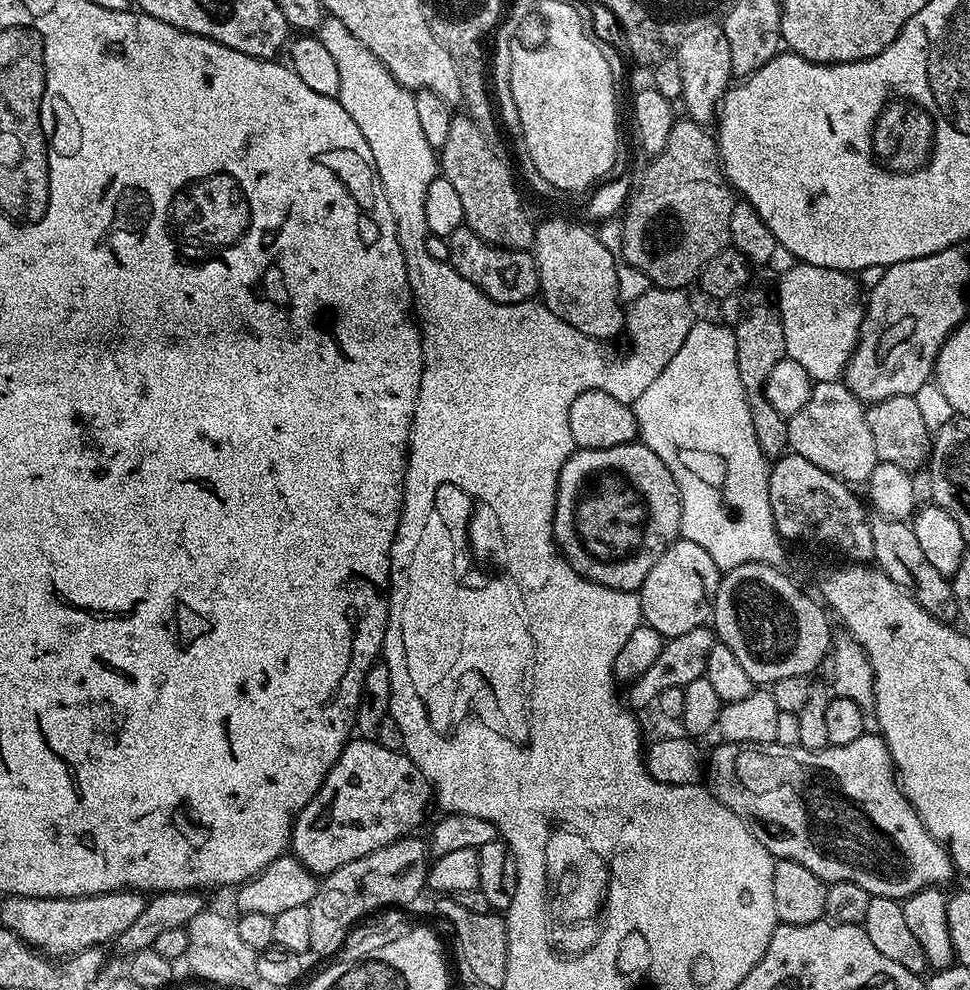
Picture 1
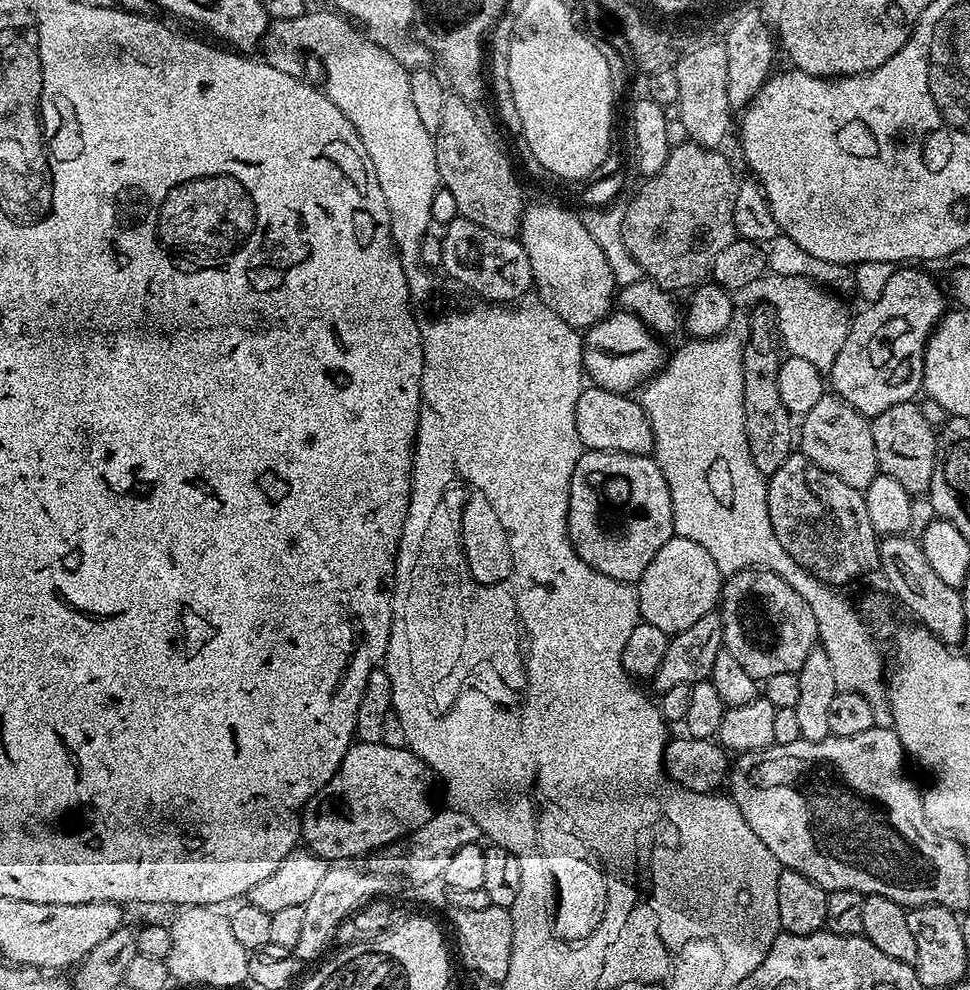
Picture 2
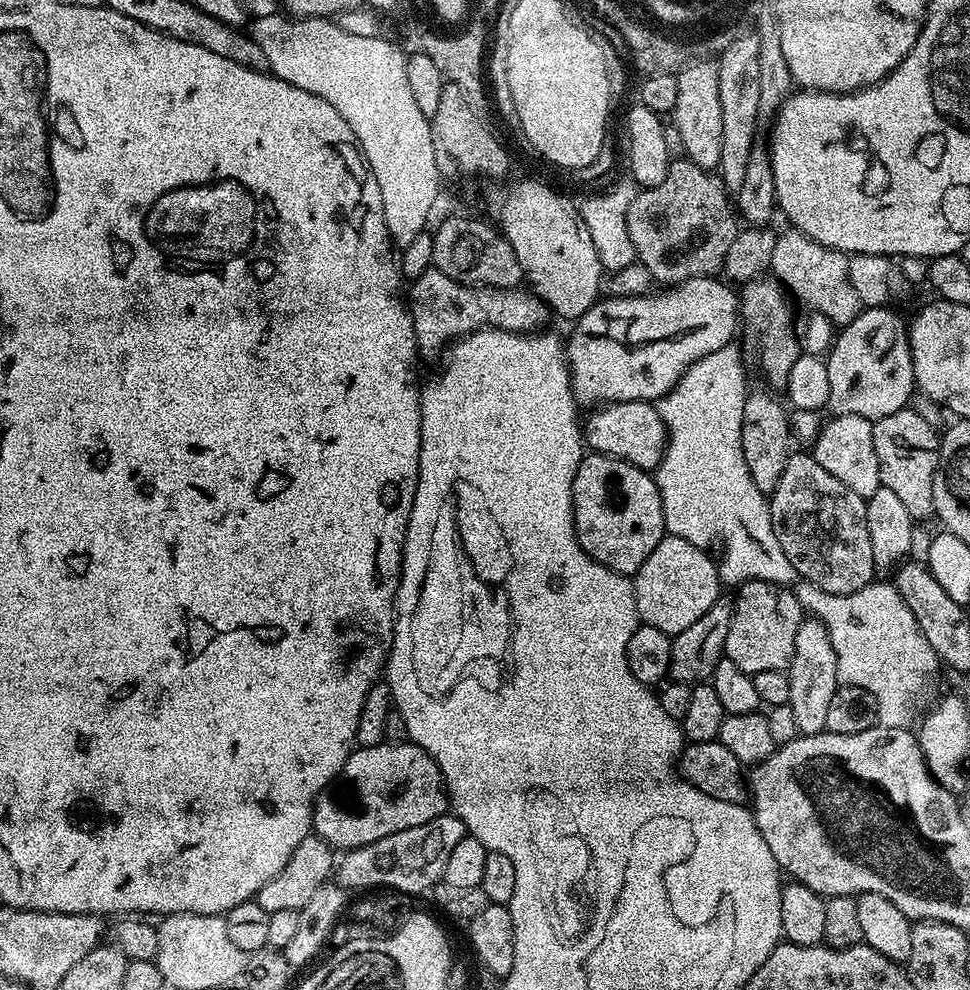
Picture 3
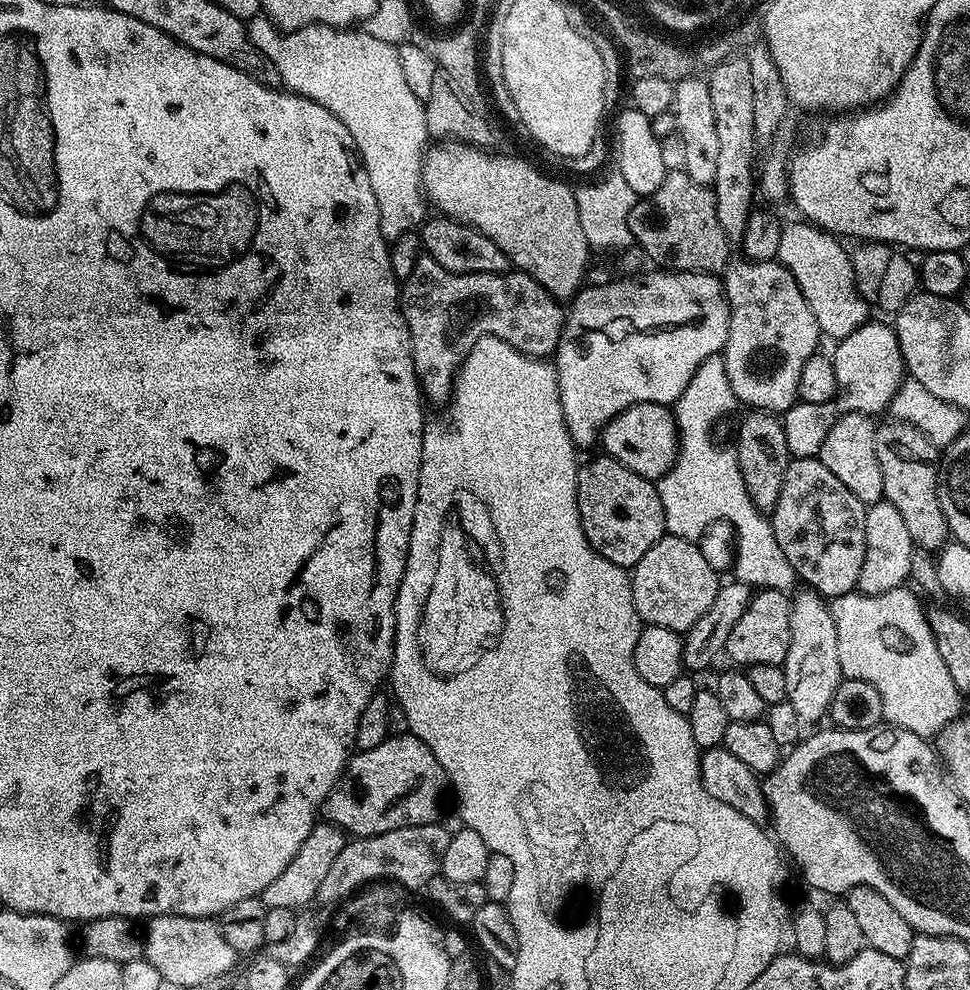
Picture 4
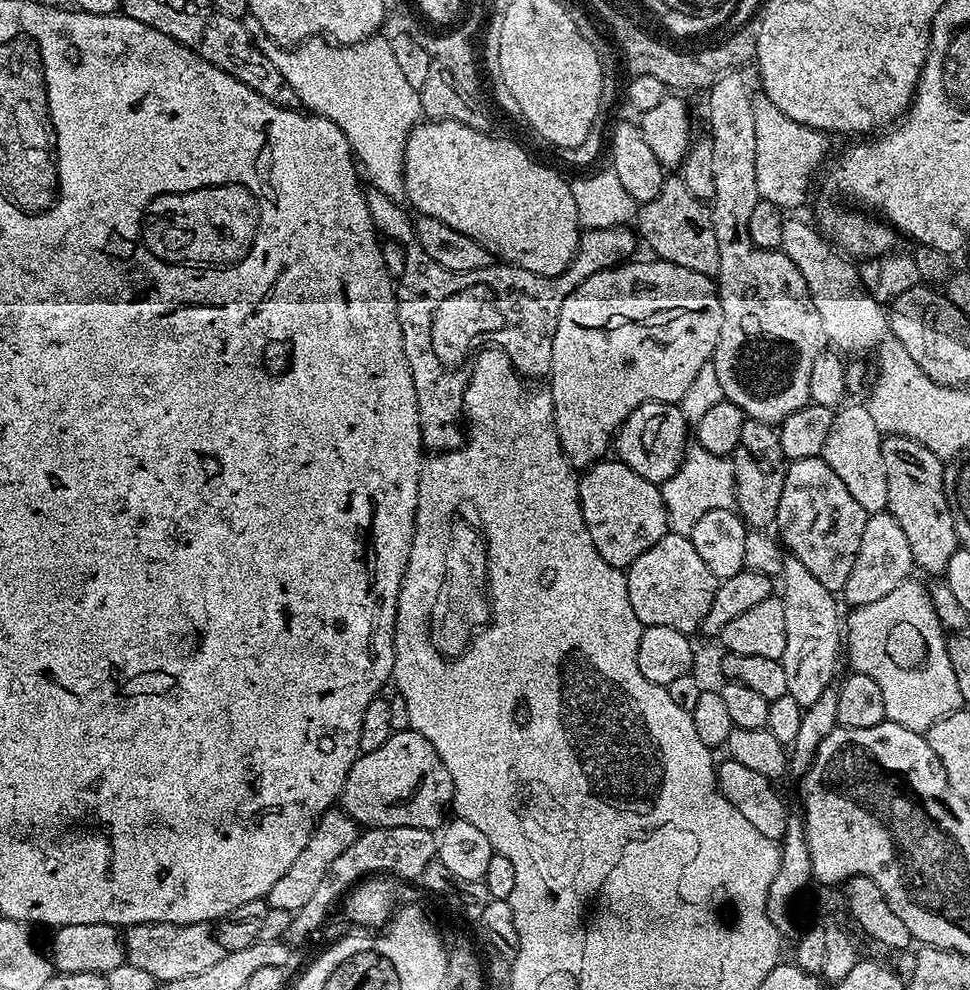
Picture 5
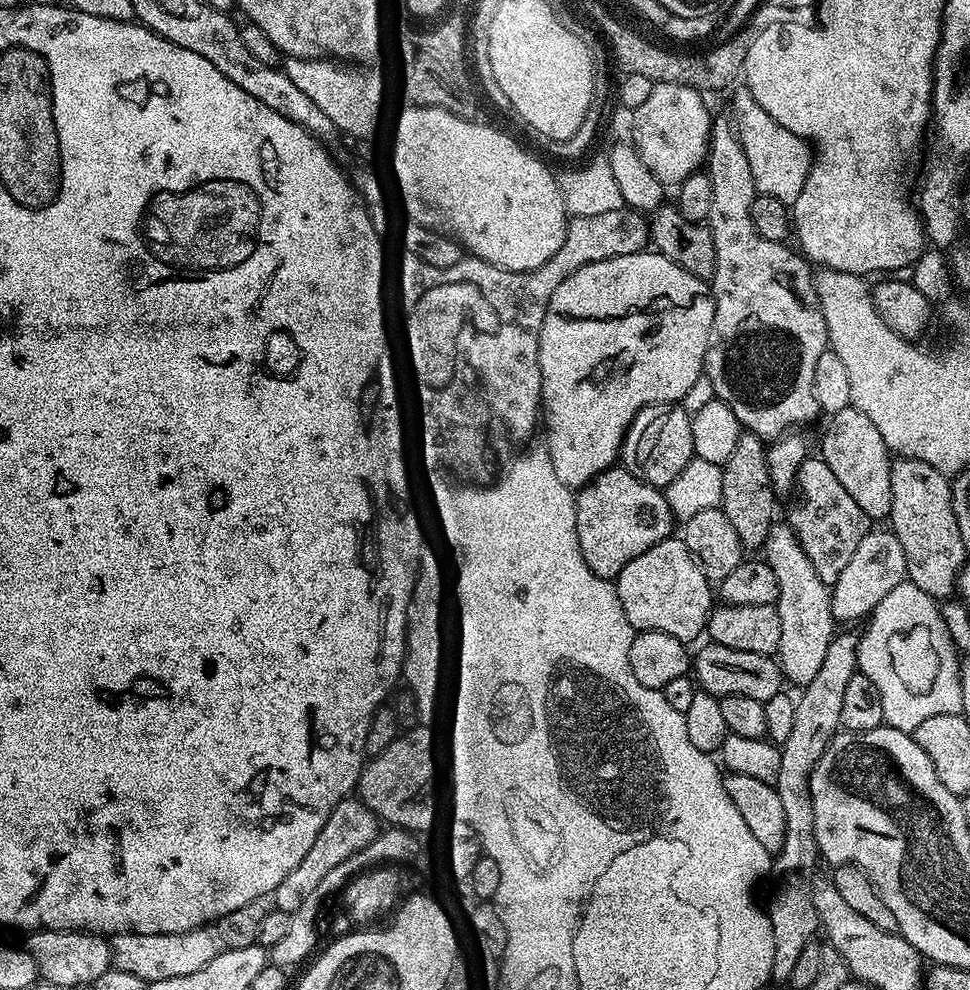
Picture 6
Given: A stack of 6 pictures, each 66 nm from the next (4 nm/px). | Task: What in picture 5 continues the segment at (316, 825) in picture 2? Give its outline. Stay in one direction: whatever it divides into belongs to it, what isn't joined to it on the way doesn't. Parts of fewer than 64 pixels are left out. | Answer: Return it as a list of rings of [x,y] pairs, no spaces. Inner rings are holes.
[[[411,730],[395,732],[378,750],[357,756],[340,791],[339,807],[357,825],[369,828],[414,826],[439,829],[452,808],[454,778],[446,770],[446,762],[438,758],[438,750]]]

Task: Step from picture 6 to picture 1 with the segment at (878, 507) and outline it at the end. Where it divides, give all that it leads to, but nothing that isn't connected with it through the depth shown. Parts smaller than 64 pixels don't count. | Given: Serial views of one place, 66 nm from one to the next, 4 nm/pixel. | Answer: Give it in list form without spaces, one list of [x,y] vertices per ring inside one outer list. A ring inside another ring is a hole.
[[[817,380],[813,383],[812,393],[806,402],[806,406],[802,406],[802,410],[798,410],[798,414],[787,417],[788,421],[788,448],[793,453],[802,458],[806,458],[810,462],[814,462],[814,466],[818,466],[822,470],[826,470],[831,476],[837,476],[839,480],[844,481],[849,486],[863,485],[870,478],[870,474],[874,474],[874,466],[878,463],[876,451],[874,450],[874,434],[870,434],[870,426],[866,426],[866,408],[860,399],[856,397],[846,384],[840,380]]]

